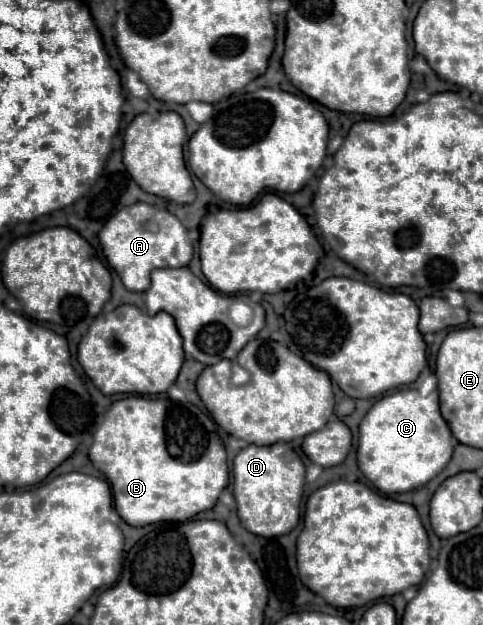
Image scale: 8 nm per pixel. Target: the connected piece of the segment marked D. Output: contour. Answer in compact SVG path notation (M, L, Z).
M286 444L242 448L234 458L234 498L242 526L256 536L288 534L300 520L300 500L304 492L304 462L296 450Z

